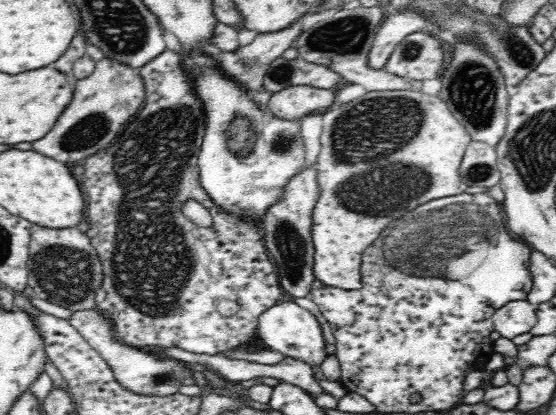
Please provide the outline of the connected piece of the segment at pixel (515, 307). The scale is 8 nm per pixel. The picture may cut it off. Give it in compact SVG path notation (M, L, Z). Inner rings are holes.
M527 299L511 301L495 312L492 321L501 337L512 340L536 325L537 305Z

